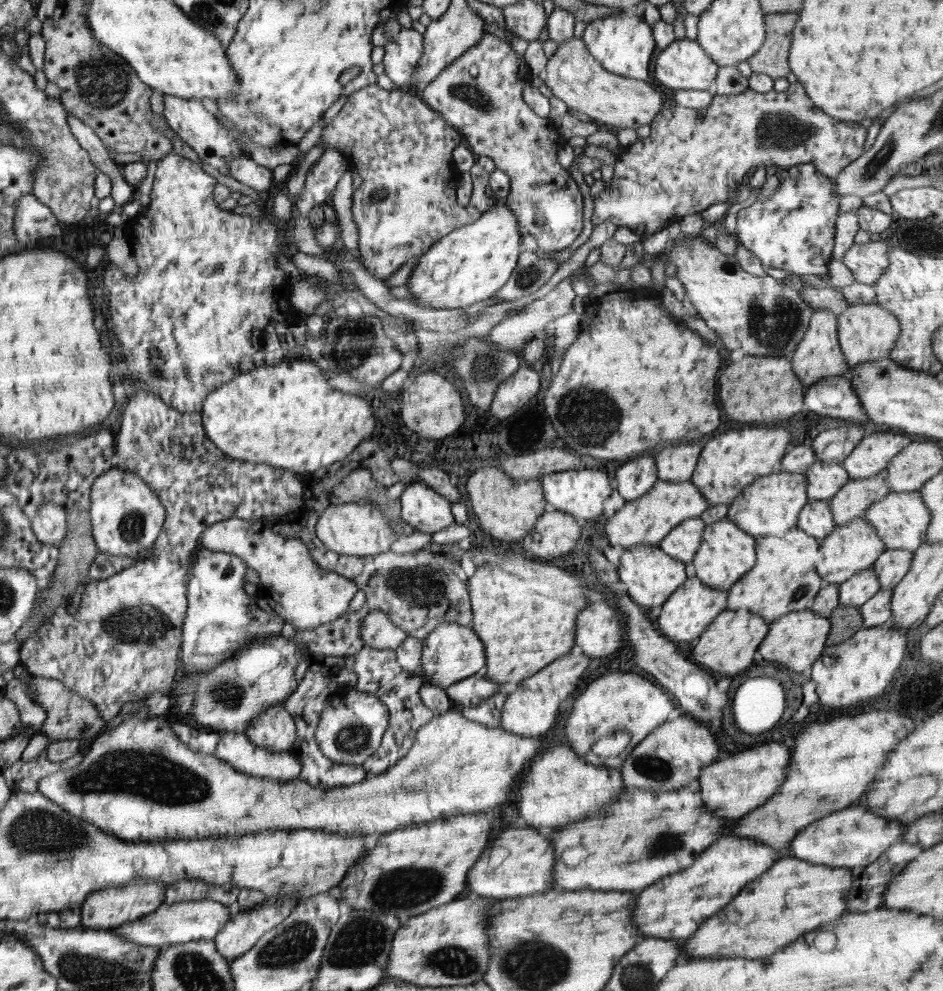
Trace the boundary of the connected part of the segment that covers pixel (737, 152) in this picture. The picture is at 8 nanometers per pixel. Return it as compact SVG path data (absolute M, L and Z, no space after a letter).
M800 81L792 83L786 90L776 92L774 90L767 93L759 93L750 88L745 89L737 95L713 95L710 106L706 108L686 108L680 105L664 107L660 113L656 114L655 119L651 122L650 135L646 138L640 137L638 140L625 148L622 153L616 155L617 159L614 162L614 172L611 188L606 188L602 191L594 203L594 214L591 217L591 222L594 226L601 222L613 222L617 226L627 226L641 237L652 234L661 228L668 228L668 226L680 219L683 216L692 216L701 214L704 210L716 204L726 202L734 202L737 196L738 186L745 183L748 176L754 172L759 166L765 166L770 170L788 169L791 166L802 164L802 162L810 162L814 164L817 174L827 176L828 178L835 178L841 173L843 168L846 168L853 160L856 160L862 153L864 141L866 140L867 128L860 123L842 122L828 116L821 108L818 108L809 98L805 88Z

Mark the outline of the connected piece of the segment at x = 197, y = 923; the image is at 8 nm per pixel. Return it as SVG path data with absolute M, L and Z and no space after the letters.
M192 901L180 902L174 905L161 905L142 919L109 929L111 933L120 935L129 941L144 946L164 947L165 945L182 944L196 940L215 940L226 923L230 921L235 907L224 906L220 902Z

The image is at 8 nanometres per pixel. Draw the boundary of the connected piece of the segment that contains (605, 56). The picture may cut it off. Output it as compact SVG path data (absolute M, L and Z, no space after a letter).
M632 12L614 14L587 23L581 39L595 61L608 72L619 76L648 82L652 52L656 48L652 36L652 25Z

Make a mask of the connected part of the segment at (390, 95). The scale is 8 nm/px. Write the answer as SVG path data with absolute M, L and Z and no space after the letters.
M377 83L365 86L360 90L357 90L354 94L351 94L346 99L346 103L339 111L338 115L334 117L330 124L325 125L322 131L319 142L325 150L327 148L333 148L340 151L345 158L349 161L349 164L357 170L358 174L362 177L362 184L359 188L353 190L352 195L352 220L356 223L358 229L358 250L361 254L361 260L365 264L365 268L372 276L377 279L388 279L400 268L403 264L406 264L413 258L418 258L421 254L424 254L437 240L440 240L444 235L450 234L454 228L466 226L476 222L480 218L481 213L474 208L474 206L459 206L457 201L457 184L461 179L462 171L458 171L453 164L452 151L456 145L465 144L464 137L459 131L450 126L435 110L432 110L420 97L419 93L408 92L402 90L402 88L393 88L391 90L382 89Z

